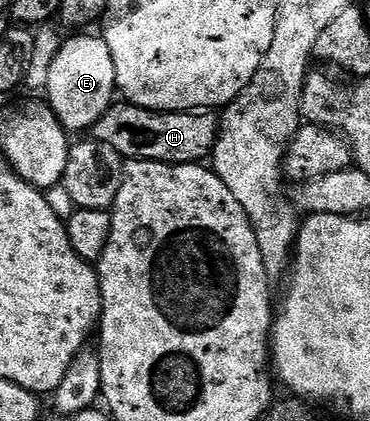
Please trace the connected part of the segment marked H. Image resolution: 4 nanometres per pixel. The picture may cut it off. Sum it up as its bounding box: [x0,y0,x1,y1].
[92,103,219,165]

